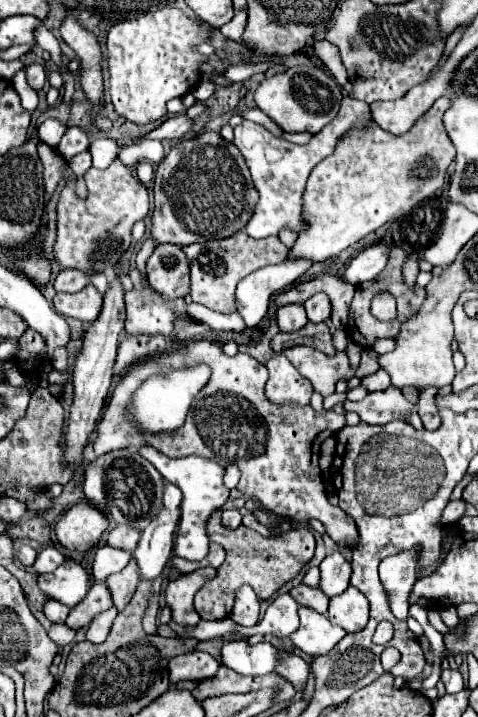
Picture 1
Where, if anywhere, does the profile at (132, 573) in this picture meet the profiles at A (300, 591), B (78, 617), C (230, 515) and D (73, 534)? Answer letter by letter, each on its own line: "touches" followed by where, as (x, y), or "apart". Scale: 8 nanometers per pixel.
A: apart
B: touches (109, 593)
C: apart
D: apart

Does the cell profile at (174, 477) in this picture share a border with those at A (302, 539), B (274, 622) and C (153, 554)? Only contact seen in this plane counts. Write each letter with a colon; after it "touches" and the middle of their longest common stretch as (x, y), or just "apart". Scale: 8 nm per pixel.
A: touches (207, 522)
B: apart
C: touches (181, 495)

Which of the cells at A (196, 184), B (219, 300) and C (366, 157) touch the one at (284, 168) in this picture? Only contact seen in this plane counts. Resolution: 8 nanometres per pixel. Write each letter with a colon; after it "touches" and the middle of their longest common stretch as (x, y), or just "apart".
A: touches (252, 181)
B: touches (258, 238)
C: touches (318, 163)

